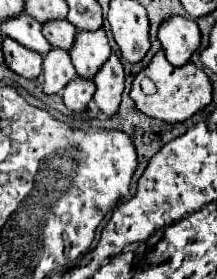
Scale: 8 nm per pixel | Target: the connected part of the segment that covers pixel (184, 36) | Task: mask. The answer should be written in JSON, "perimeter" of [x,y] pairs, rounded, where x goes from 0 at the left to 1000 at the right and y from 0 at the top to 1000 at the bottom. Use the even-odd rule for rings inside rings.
{"perimeter":[[[788,61],[733,104],[733,147],[788,233],[843,240],[926,161],[926,111],[889,68]]]}

